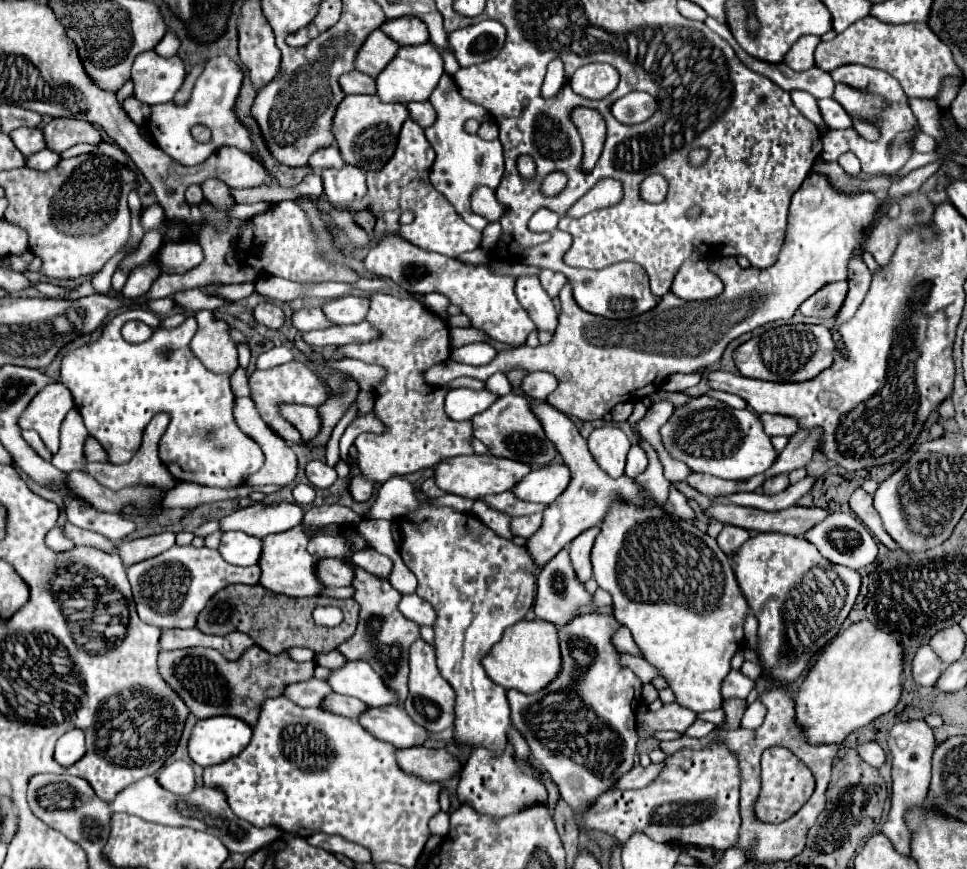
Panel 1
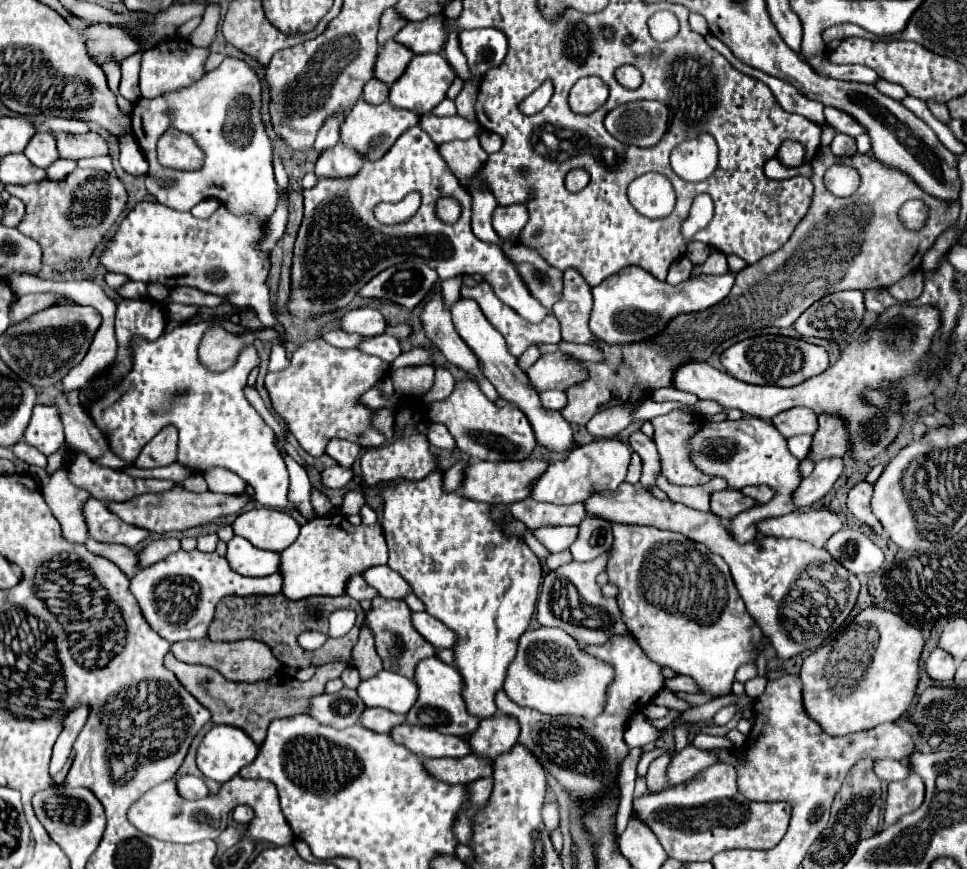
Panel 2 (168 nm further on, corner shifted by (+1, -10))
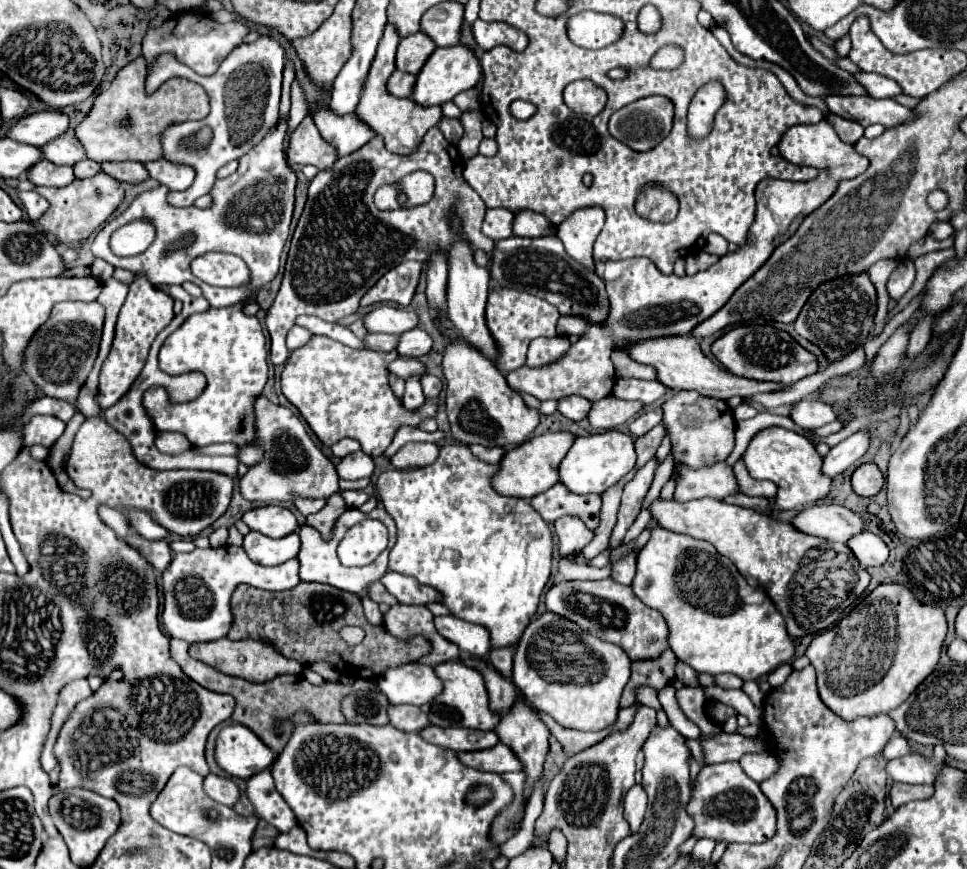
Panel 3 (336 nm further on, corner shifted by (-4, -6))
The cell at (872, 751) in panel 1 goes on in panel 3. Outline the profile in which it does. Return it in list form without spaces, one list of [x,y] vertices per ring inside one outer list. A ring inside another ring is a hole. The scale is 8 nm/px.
[[[934,746],[930,756],[908,754],[888,762],[888,774],[896,782],[904,784],[934,784],[942,768],[946,766],[946,750],[942,746]]]

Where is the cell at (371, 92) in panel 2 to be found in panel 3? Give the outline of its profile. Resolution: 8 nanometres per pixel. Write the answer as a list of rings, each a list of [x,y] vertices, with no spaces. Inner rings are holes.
[[[396,70],[388,80],[388,90],[398,98],[406,98],[406,96],[412,96],[414,82],[416,82],[414,74],[406,74],[406,72]]]

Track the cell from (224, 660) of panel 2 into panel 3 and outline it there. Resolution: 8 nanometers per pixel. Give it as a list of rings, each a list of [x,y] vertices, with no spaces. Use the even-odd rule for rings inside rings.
[[[220,638],[214,642],[202,642],[202,644],[192,644],[190,646],[190,656],[196,660],[202,660],[206,664],[210,664],[212,668],[218,668],[220,672],[226,672],[228,676],[238,676],[250,682],[268,682],[276,676],[282,674],[302,674],[304,664],[302,662],[294,662],[294,660],[286,660],[282,654],[278,654],[274,650],[272,644],[266,644],[262,640],[228,640],[228,638]]]

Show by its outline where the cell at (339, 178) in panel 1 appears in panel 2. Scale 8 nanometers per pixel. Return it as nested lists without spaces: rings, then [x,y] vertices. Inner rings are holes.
[[[339,142],[335,148],[325,150],[319,156],[315,164],[315,176],[317,178],[353,178],[353,174],[359,174],[361,164],[363,164],[361,156]]]

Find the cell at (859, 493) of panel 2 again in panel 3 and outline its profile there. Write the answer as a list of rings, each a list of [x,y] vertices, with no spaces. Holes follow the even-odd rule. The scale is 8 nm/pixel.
[[[874,462],[858,466],[852,474],[852,488],[860,496],[870,498],[870,496],[878,494],[882,484],[884,484],[884,476],[882,476],[880,468]]]

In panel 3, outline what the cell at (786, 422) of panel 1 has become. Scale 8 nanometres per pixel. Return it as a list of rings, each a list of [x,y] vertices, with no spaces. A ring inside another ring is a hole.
[[[802,400],[792,408],[790,418],[796,422],[796,426],[800,426],[804,430],[814,430],[814,428],[820,428],[828,422],[834,422],[836,414],[834,414],[832,406],[828,406],[824,402]]]

